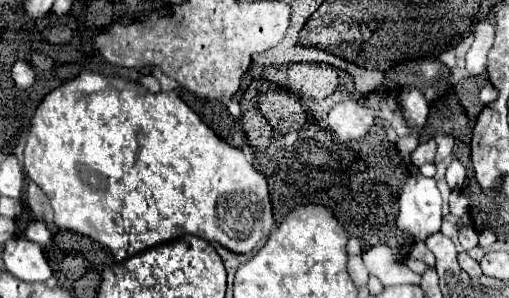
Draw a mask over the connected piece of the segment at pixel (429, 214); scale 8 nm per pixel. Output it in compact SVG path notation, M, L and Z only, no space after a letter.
M415 165L411 167L411 175L407 177L403 185L403 193L399 195L399 227L403 231L409 231L417 241L427 239L429 235L437 233L441 229L441 195L435 185L435 179L423 177L421 171Z

